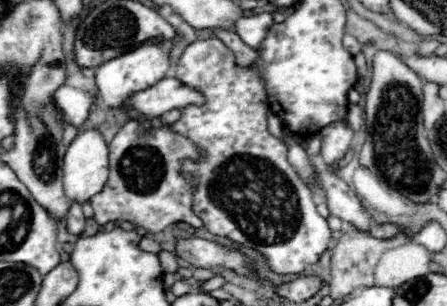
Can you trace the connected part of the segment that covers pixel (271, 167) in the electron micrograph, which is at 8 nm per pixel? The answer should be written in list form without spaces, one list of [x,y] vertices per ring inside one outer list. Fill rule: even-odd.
[[[216,37],[206,41],[194,41],[186,47],[180,61],[176,63],[176,79],[202,91],[206,95],[204,105],[190,105],[182,109],[180,121],[170,125],[172,131],[186,135],[198,147],[206,149],[206,159],[184,161],[182,167],[198,177],[198,187],[194,193],[194,213],[204,221],[204,227],[214,233],[228,237],[246,249],[262,253],[270,265],[272,273],[292,275],[302,273],[308,265],[316,263],[320,255],[328,249],[332,231],[324,217],[318,215],[312,201],[310,187],[302,181],[296,169],[286,159],[286,145],[270,135],[266,127],[266,85],[262,75],[254,67],[240,67],[234,61],[234,53]]]

